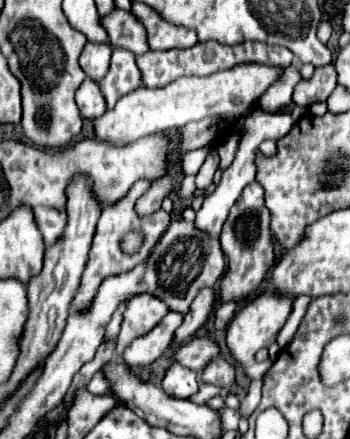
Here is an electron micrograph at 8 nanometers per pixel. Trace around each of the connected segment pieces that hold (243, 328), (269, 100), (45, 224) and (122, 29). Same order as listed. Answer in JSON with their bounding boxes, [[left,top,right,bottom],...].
[[226,290,292,380],[258,64,300,112],[34,208,68,248],[100,8,148,54]]

